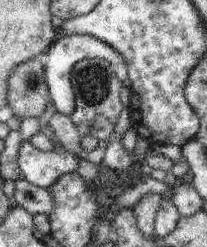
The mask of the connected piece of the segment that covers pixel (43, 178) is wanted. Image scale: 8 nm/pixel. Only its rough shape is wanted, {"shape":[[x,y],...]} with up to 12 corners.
{"shape":[[25,141],[17,164],[24,180],[48,189],[76,172],[80,157],[41,152]]}

